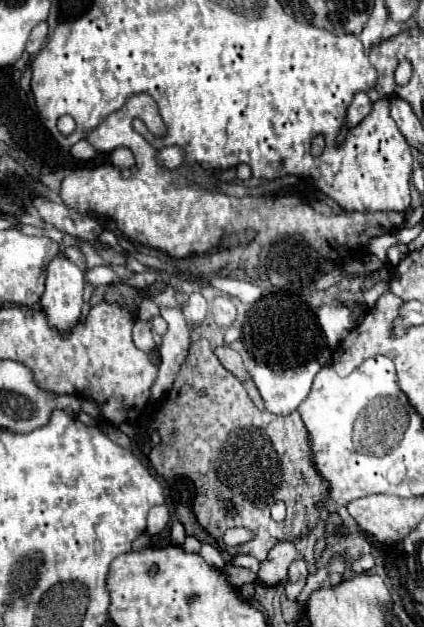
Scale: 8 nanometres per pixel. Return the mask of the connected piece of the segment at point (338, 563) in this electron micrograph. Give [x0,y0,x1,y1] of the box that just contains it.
[328,556,346,584]

